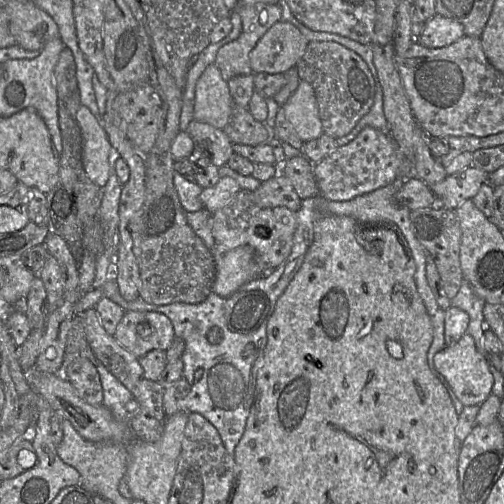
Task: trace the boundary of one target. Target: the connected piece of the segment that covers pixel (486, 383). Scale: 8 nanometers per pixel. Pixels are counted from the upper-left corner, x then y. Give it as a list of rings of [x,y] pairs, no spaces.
[[[465,333],[458,342],[437,352],[433,360],[437,371],[443,375],[464,406],[480,406],[491,395],[494,377],[488,357],[478,351],[470,334]]]

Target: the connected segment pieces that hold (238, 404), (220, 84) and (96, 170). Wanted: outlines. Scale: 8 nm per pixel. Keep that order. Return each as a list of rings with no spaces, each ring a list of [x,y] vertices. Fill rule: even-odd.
[[[107,280],[100,288],[103,295],[124,311],[154,311],[166,315],[172,322],[176,338],[185,342],[185,349],[180,359],[183,362],[183,375],[192,386],[189,393],[178,401],[178,408],[183,412],[195,412],[205,417],[218,430],[223,444],[230,455],[234,457],[235,448],[240,441],[246,426],[251,407],[255,398],[255,376],[262,362],[267,344],[267,322],[252,333],[239,334],[232,332],[224,315],[226,298],[211,292],[198,304],[172,303],[154,305],[145,302],[141,297],[134,301],[125,300],[115,280]],[[217,327],[221,340],[211,344],[207,339],[208,331]],[[202,369],[203,376],[196,380],[195,371]]]
[[[212,63],[196,84],[194,119],[222,130],[229,122],[235,105],[227,81]]]
[[[81,105],[76,114],[82,133],[82,162],[89,179],[104,187],[110,176],[112,146],[108,135],[91,110]]]

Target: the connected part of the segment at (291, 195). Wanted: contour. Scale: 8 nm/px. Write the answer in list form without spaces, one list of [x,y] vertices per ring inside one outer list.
[[[279,173],[253,191],[254,202],[261,208],[286,207],[293,212],[297,212],[302,199],[295,191],[291,181]]]

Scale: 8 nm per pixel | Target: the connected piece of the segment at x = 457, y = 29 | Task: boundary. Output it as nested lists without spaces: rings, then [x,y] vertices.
[[[436,13],[425,22],[417,41],[427,48],[441,48],[452,44],[464,35],[463,26],[459,22]]]

